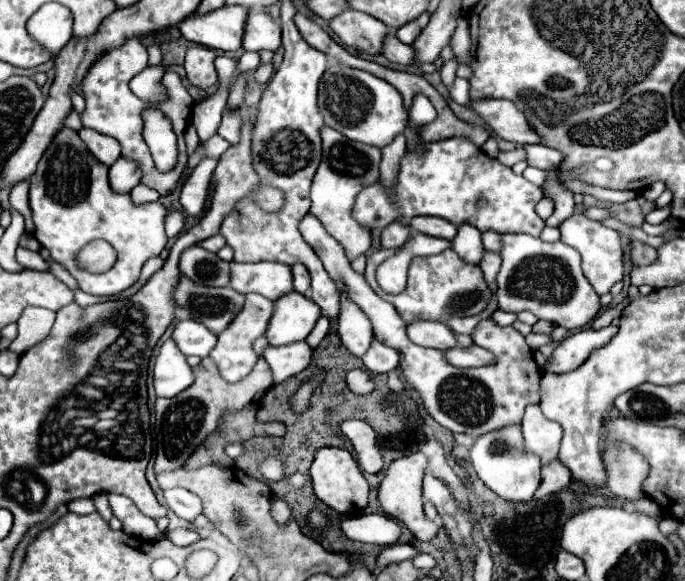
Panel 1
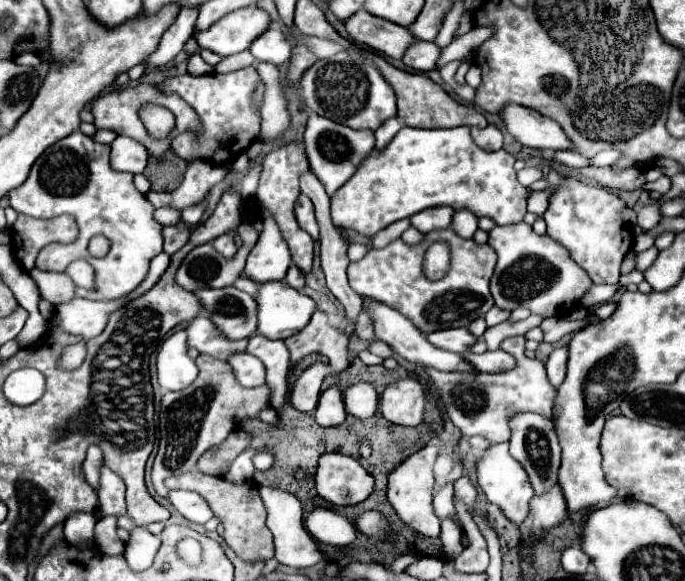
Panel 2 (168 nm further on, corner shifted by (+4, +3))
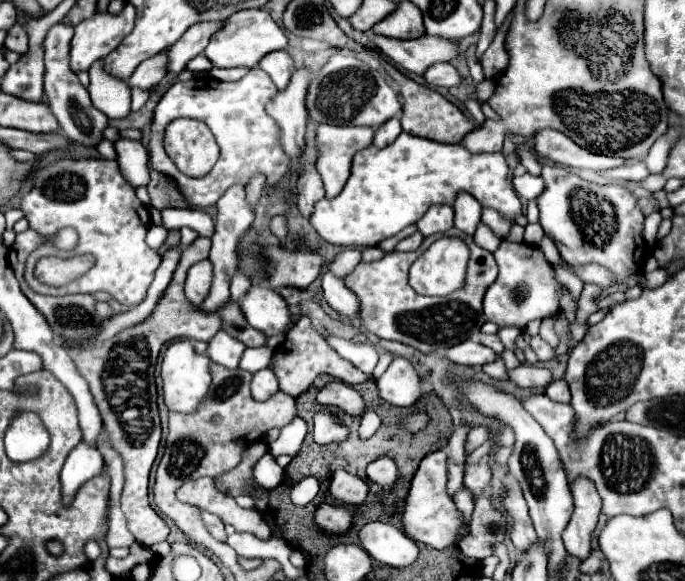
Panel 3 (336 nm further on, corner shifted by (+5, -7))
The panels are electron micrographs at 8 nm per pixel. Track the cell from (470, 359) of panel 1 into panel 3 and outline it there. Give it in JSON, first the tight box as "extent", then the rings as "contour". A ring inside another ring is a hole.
{"extent":[508,365,552,387],"contour":[[[520,365],[508,371],[508,381],[518,387],[546,387],[552,381],[552,373],[548,369],[540,369],[534,365]]]}

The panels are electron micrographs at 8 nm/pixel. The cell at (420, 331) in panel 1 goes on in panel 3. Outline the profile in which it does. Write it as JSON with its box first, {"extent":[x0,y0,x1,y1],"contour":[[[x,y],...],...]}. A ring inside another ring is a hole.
{"extent":[446,339,498,365],"contour":[[[470,339],[458,343],[458,345],[452,345],[450,349],[446,349],[446,357],[452,361],[452,363],[458,363],[458,365],[484,365],[484,363],[490,363],[494,361],[498,355],[488,349],[488,347],[482,347],[480,343],[474,343]]]}

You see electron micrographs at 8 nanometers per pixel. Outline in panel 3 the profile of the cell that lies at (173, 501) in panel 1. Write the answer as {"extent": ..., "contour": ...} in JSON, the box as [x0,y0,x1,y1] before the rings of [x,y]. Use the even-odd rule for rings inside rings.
{"extent":[200,511,226,541],"contour":[[[202,511],[202,513],[200,513],[200,519],[204,521],[206,529],[210,531],[210,535],[212,535],[214,539],[218,539],[218,541],[224,541],[224,539],[226,539],[224,523],[222,523],[216,515],[212,515],[212,513],[208,513],[208,511]]]}

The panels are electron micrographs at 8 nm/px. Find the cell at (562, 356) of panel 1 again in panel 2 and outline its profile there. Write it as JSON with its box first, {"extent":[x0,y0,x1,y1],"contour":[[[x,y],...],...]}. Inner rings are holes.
{"extent":[547,347,567,389],"contour":[[[561,347],[561,349],[555,349],[551,355],[549,355],[549,361],[547,361],[547,377],[549,377],[549,383],[557,389],[563,379],[565,379],[565,365],[567,365],[567,349]]]}

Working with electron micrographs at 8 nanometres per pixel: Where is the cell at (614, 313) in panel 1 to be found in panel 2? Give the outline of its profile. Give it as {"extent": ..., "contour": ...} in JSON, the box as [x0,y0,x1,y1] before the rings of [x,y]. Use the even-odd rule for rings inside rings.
{"extent":[541,317,590,343],"contour":[[[549,317],[541,323],[541,329],[543,329],[543,341],[545,343],[557,343],[561,337],[565,337],[567,333],[571,333],[573,329],[583,329],[590,324],[590,317],[581,321],[569,321],[565,317]]]}

